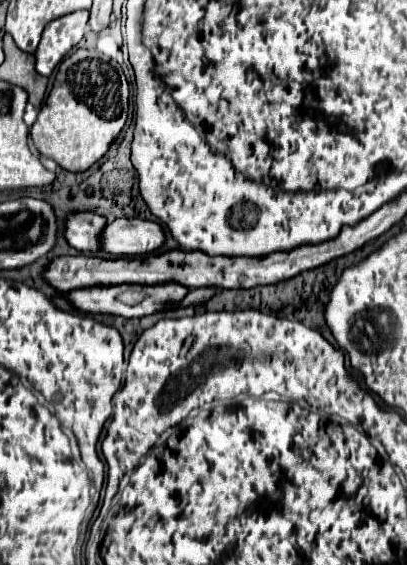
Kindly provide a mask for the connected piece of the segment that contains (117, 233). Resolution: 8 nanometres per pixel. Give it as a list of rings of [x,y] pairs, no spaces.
[[[115,219],[107,223],[101,235],[101,251],[113,255],[143,257],[157,251],[165,243],[165,231],[155,221]]]

